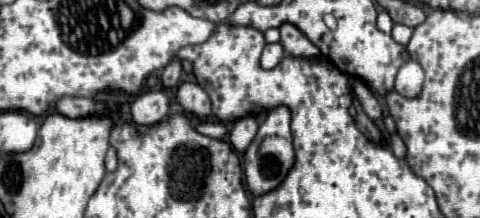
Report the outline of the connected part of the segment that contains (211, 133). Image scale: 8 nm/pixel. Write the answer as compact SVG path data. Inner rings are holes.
M201 122L201 124L195 126L195 130L197 130L199 134L203 134L203 136L217 138L217 140L221 140L221 138L227 134L227 130L225 130L225 126L223 126L221 122L217 122L217 124L213 124L213 122Z

